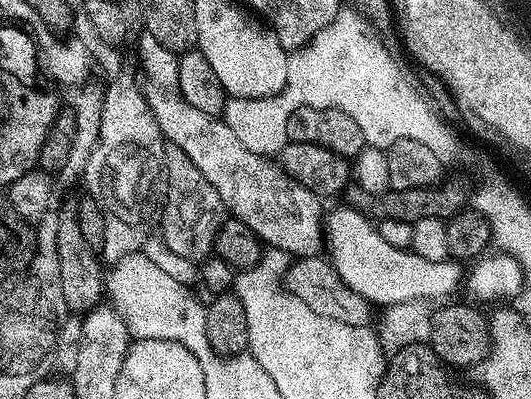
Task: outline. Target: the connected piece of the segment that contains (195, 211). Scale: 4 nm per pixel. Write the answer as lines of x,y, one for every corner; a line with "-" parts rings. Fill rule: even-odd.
172,143
164,146
163,183
168,183
168,197
162,200
162,216
164,212
164,230
162,237
167,246
186,259
195,262
203,261
213,255
212,242
218,226
226,218
226,209
222,198
218,198
218,190
206,182
202,170
190,160
183,150

